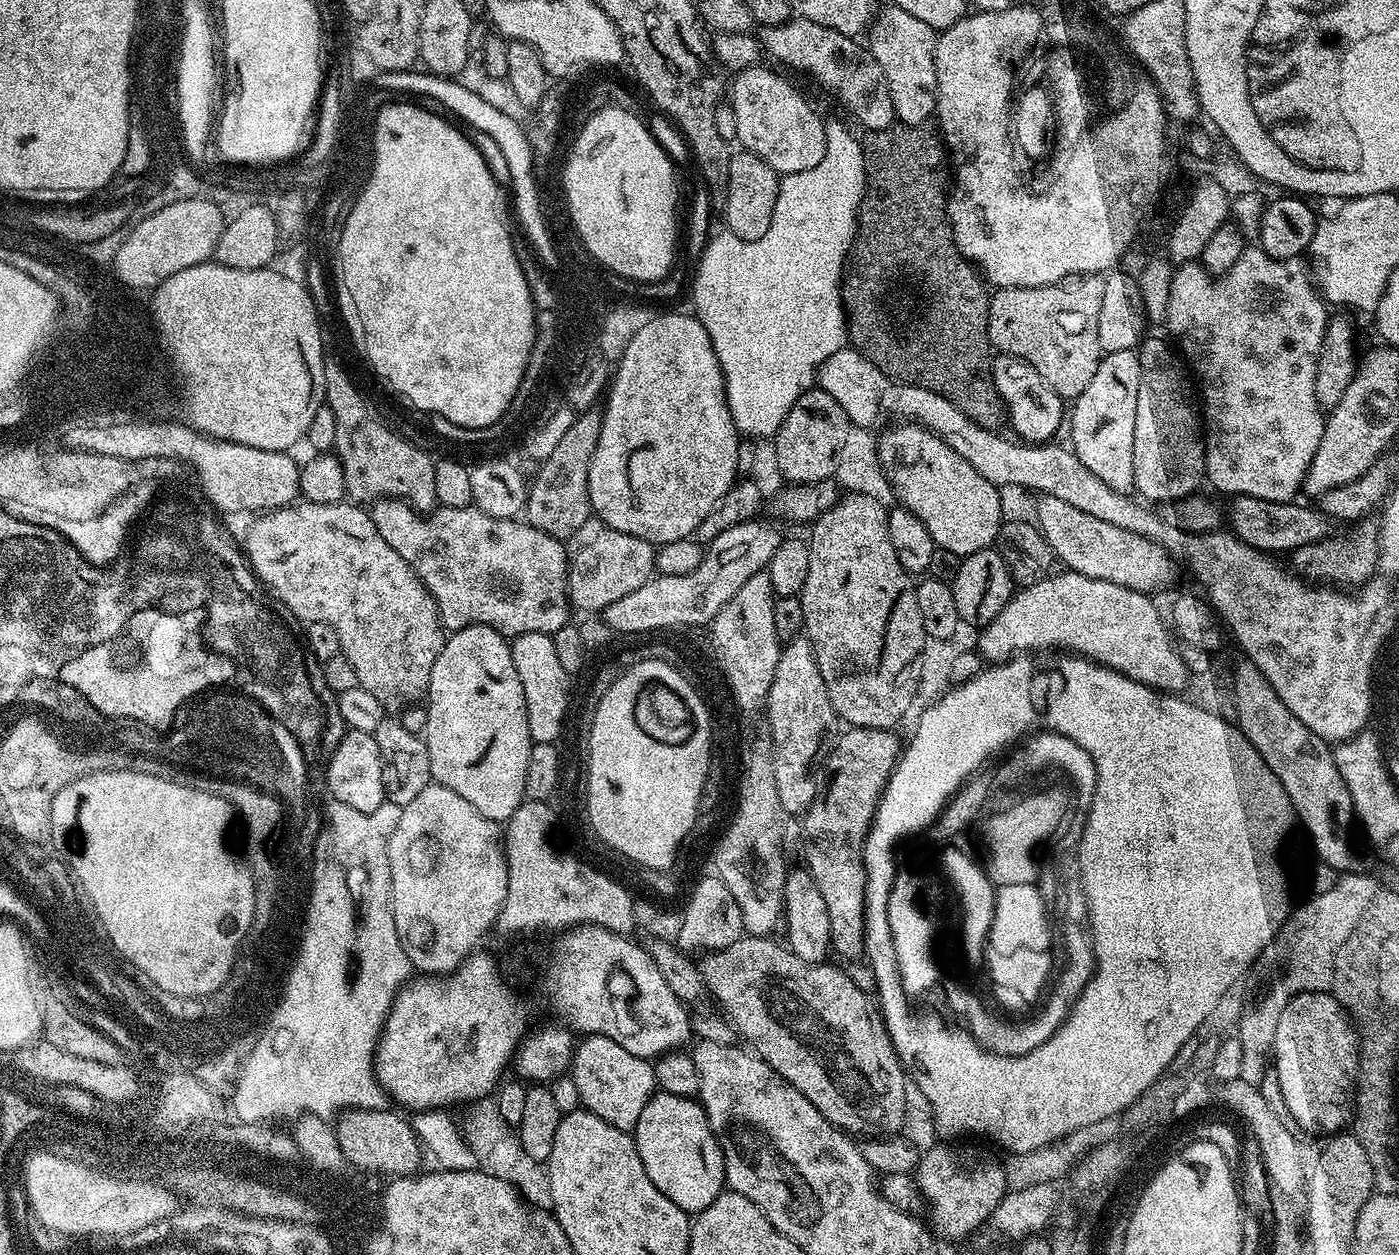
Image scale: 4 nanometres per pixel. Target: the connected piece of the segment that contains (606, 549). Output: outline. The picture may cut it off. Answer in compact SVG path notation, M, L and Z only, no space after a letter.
M604 526L601 532L596 532L577 552L571 553L568 562L568 602L580 614L603 613L610 602L618 602L618 598L626 598L626 594L634 594L638 586L652 579L656 572L656 548L642 538L634 538L634 534L622 534L618 530Z

